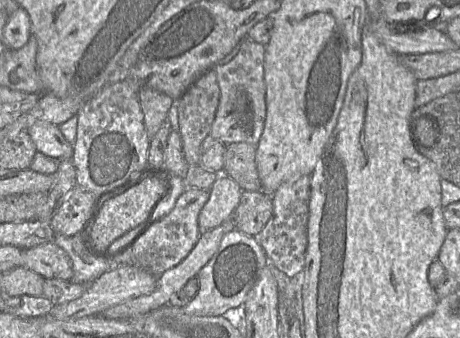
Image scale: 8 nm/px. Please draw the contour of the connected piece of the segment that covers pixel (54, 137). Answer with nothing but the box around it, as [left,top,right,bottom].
[26,121,74,160]

